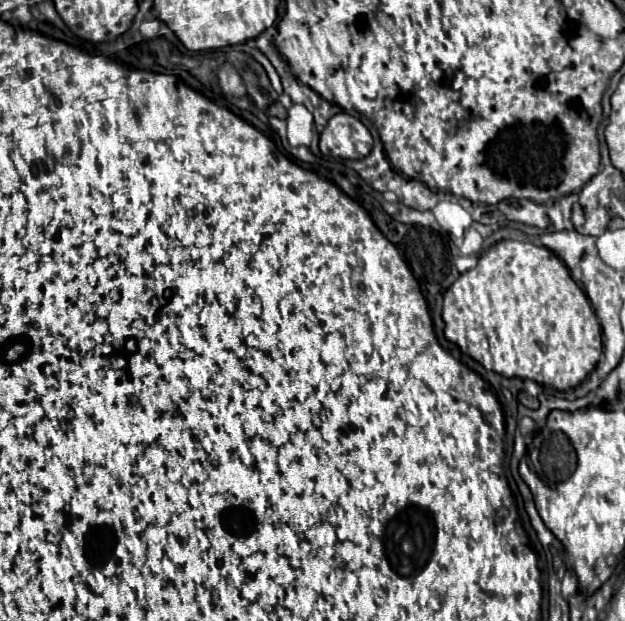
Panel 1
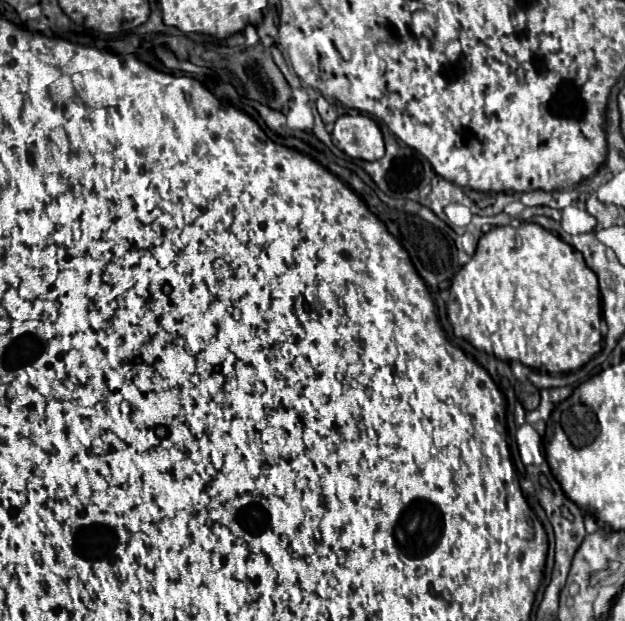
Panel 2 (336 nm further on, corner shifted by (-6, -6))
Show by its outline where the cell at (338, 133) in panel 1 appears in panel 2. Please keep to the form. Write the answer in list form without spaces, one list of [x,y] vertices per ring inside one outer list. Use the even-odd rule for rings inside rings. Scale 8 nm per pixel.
[[[340,116],[332,130],[332,144],[352,158],[380,160],[384,156],[384,138],[378,124],[366,116]]]

